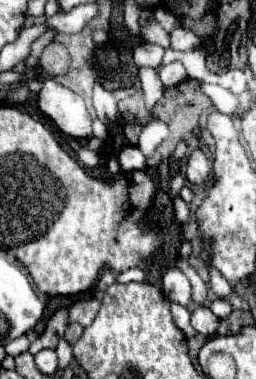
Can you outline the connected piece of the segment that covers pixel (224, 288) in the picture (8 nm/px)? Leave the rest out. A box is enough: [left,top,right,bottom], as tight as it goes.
[209,269,231,299]

